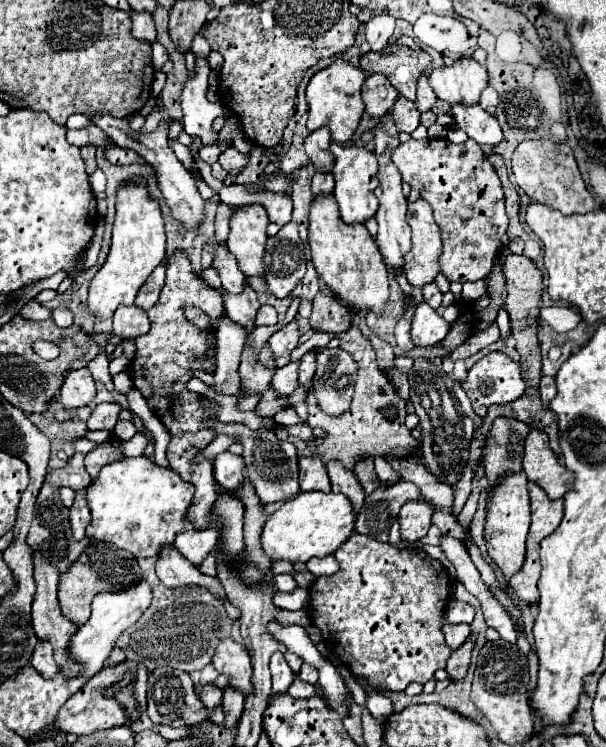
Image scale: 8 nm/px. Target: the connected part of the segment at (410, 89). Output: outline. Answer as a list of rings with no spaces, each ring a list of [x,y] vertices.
[[[389,44],[379,52],[363,54],[359,66],[367,74],[383,72],[401,96],[415,102],[417,78],[421,72],[425,72],[429,62],[431,56],[423,50],[411,50],[401,44]]]

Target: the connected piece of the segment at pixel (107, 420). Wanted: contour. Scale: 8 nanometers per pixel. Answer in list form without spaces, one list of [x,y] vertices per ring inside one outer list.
[[[99,404],[91,412],[91,418],[87,420],[87,430],[113,430],[119,412],[121,412],[119,404]]]

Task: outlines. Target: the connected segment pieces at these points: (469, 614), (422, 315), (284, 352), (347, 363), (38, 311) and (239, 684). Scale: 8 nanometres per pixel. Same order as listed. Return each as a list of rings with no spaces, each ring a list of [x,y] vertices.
[[[451,600],[447,604],[447,618],[449,622],[465,622],[465,624],[471,624],[473,622],[473,616],[475,616],[475,610],[471,604],[467,602],[459,602],[459,600]]]
[[[427,302],[417,304],[411,326],[411,340],[415,346],[421,348],[437,346],[447,336],[449,328],[451,324],[445,322],[431,306],[427,306]]]
[[[297,320],[289,322],[281,332],[273,334],[271,340],[269,340],[269,348],[273,352],[273,358],[277,362],[277,368],[283,368],[287,366],[291,360],[291,352],[293,348],[297,346],[297,340],[299,340],[299,330],[297,330]]]
[[[323,350],[317,354],[317,374],[313,378],[313,392],[331,416],[343,414],[353,398],[357,362],[345,350]]]
[[[31,300],[31,302],[27,302],[23,306],[21,318],[25,318],[25,320],[47,320],[47,318],[51,318],[51,310],[45,308],[45,306],[41,306],[39,302]]]
[[[223,638],[223,642],[219,642],[215,650],[213,666],[217,668],[217,672],[225,672],[231,676],[229,686],[241,690],[243,694],[251,692],[253,668],[245,646],[237,644],[233,638]]]

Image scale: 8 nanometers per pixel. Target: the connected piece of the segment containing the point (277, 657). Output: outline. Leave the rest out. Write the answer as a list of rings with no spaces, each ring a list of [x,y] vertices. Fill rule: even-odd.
[[[275,652],[271,656],[271,674],[273,674],[273,694],[283,694],[287,692],[287,688],[293,682],[293,672],[289,668],[289,664],[285,662],[281,652]]]

